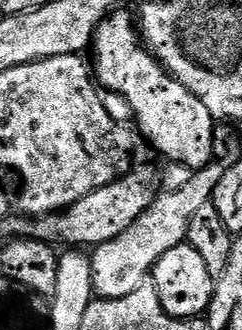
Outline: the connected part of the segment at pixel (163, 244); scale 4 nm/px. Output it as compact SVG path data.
M212 161L208 167L203 167L194 172L190 181L180 191L160 194L153 201L153 205L149 205L149 209L145 209L145 213L141 217L137 217L137 221L133 221L133 225L129 225L129 229L125 229L125 233L113 237L113 241L105 241L94 248L90 252L89 258L95 295L101 299L129 297L129 293L133 293L148 282L157 261L161 257L165 257L165 253L169 253L169 249L180 246L186 240L189 221L193 221L193 213L197 213L197 209L201 209L201 205L205 205L209 201L209 196L214 192L215 185L221 181L224 170L224 164L221 165L219 161Z

